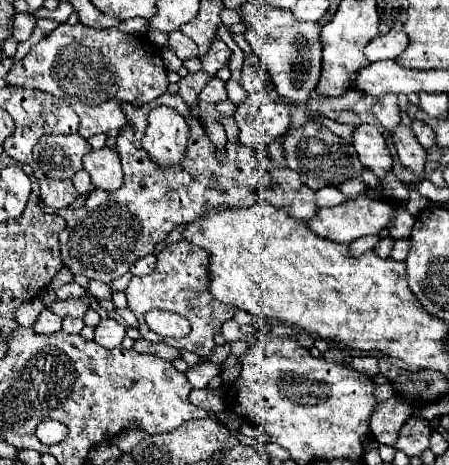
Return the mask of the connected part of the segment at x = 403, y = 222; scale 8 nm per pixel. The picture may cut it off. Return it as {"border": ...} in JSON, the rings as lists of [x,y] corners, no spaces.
{"border":[[[397,208],[397,216],[393,218],[393,224],[389,224],[389,236],[393,240],[401,240],[407,238],[411,228],[413,228],[413,216],[409,216],[409,212],[405,212],[405,208]]]}

